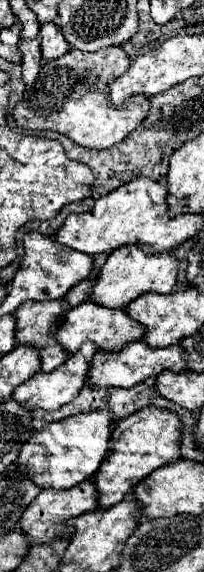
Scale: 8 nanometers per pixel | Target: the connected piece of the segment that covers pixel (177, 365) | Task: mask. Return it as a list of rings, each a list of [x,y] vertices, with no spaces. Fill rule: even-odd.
[[[135,341],[131,345],[125,345],[119,353],[97,351],[93,355],[89,371],[87,371],[87,385],[95,387],[95,389],[107,389],[107,387],[129,389],[149,377],[157,377],[161,371],[173,371],[173,373],[187,371],[187,365],[183,365],[183,361],[181,361],[179,345],[173,345],[167,349],[147,349],[147,345],[143,345],[143,341]]]

